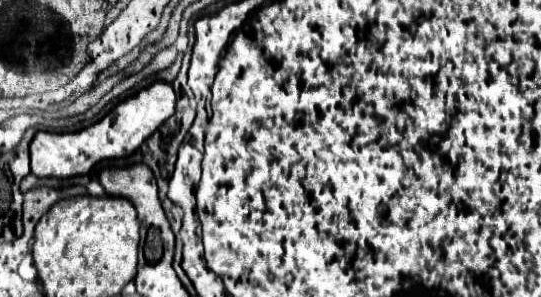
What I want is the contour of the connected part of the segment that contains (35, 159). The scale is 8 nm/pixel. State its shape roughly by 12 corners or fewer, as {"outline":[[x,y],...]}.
{"outline":[[154,82],[112,116],[80,132],[38,132],[30,168],[38,178],[88,174],[124,158],[176,106]]}

